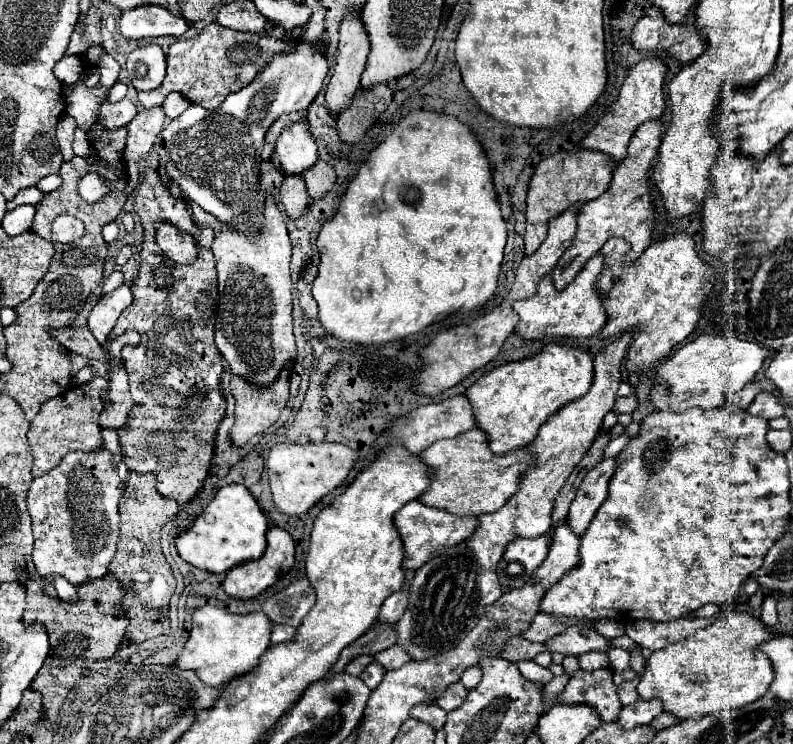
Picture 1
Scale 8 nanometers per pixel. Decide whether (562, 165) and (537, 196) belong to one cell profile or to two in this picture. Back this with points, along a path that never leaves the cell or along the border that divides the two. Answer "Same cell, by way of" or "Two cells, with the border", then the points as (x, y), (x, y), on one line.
Same cell, by way of (545, 177)

